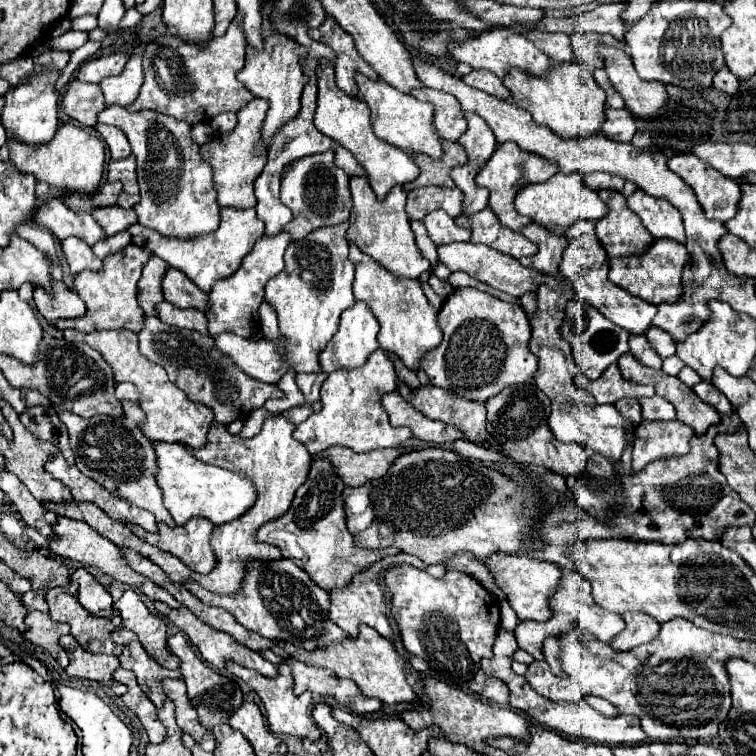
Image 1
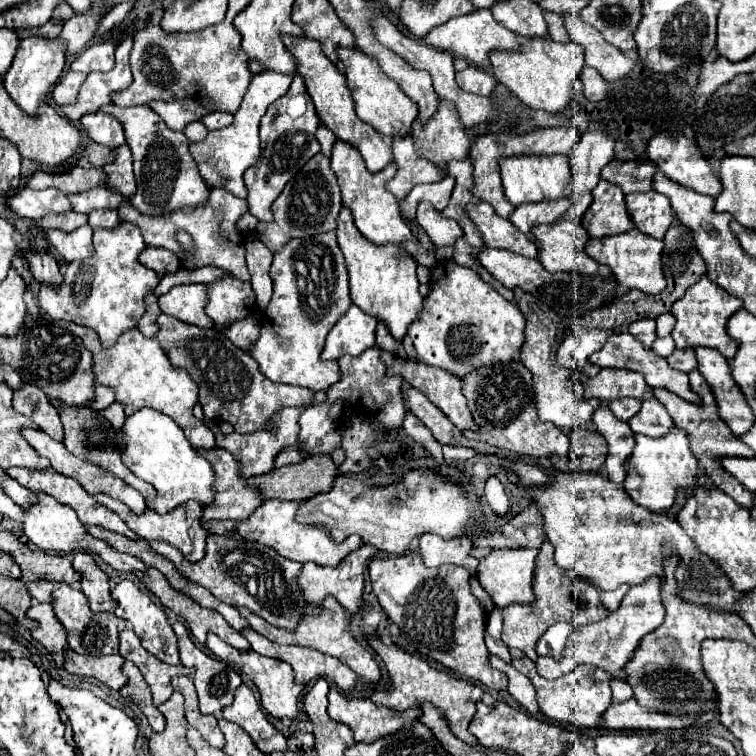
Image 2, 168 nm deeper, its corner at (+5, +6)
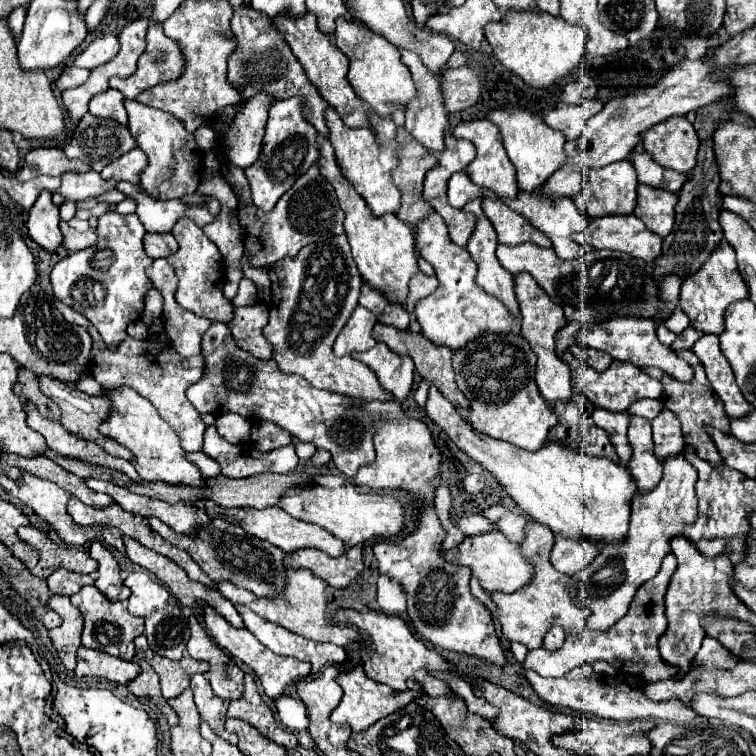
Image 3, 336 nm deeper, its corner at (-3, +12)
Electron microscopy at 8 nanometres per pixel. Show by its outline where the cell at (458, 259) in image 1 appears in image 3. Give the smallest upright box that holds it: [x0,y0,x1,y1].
[496,242,660,322]

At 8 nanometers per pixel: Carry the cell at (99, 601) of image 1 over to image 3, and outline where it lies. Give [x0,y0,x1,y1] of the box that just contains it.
[90,542,122,602]

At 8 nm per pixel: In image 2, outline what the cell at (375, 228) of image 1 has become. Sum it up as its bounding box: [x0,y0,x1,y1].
[332,140,412,244]

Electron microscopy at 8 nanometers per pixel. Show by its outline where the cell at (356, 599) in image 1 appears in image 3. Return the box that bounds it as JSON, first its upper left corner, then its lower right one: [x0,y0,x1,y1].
[284,544,364,588]

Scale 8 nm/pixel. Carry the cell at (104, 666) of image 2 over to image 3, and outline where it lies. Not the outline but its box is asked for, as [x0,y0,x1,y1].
[74,648,140,684]

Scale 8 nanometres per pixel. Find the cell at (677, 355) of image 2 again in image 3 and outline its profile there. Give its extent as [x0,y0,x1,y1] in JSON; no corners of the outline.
[672,326,702,350]

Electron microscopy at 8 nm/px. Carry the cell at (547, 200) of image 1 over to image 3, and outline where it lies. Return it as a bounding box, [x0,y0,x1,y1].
[488,108,566,192]

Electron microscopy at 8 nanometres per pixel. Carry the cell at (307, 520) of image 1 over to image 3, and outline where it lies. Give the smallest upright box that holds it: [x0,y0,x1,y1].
[206,502,346,558]

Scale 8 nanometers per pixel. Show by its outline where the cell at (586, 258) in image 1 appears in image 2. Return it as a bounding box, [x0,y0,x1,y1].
[532,194,612,278]

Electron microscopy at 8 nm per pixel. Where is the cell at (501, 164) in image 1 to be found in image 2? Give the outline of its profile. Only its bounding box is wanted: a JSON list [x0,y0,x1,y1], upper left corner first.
[468,122,580,216]

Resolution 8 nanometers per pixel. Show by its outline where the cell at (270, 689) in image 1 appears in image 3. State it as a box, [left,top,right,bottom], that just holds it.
[204,606,310,700]

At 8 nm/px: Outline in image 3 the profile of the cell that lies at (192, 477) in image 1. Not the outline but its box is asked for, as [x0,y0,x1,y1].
[100,388,204,486]

